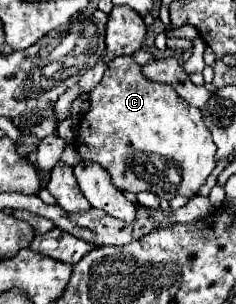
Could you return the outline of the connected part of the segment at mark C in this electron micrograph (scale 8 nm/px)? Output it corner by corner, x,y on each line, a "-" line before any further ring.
118,56
106,68
100,84
90,92
90,110
80,118
80,134
76,150
86,162
100,164
108,174
112,184
122,192
142,192
150,190
158,198
172,200
174,196
194,196
206,178
212,174
216,162
216,146
202,122
198,108
190,106
172,86
156,84
140,74
140,66
130,56

